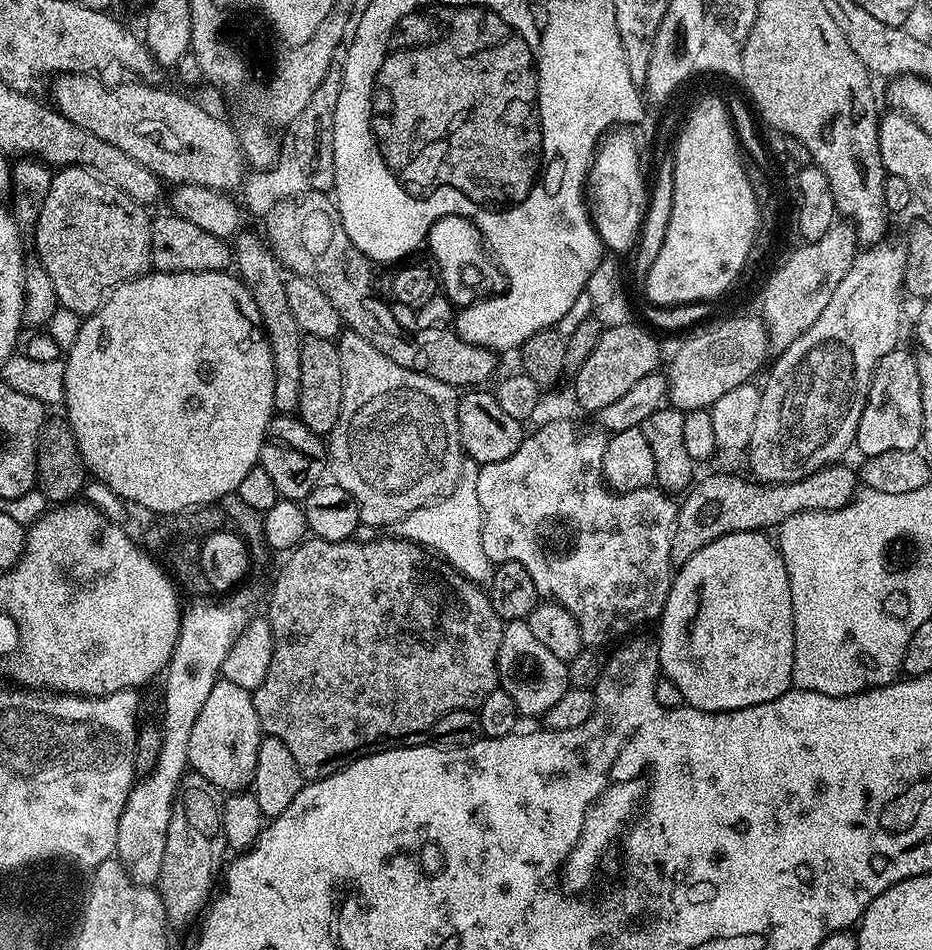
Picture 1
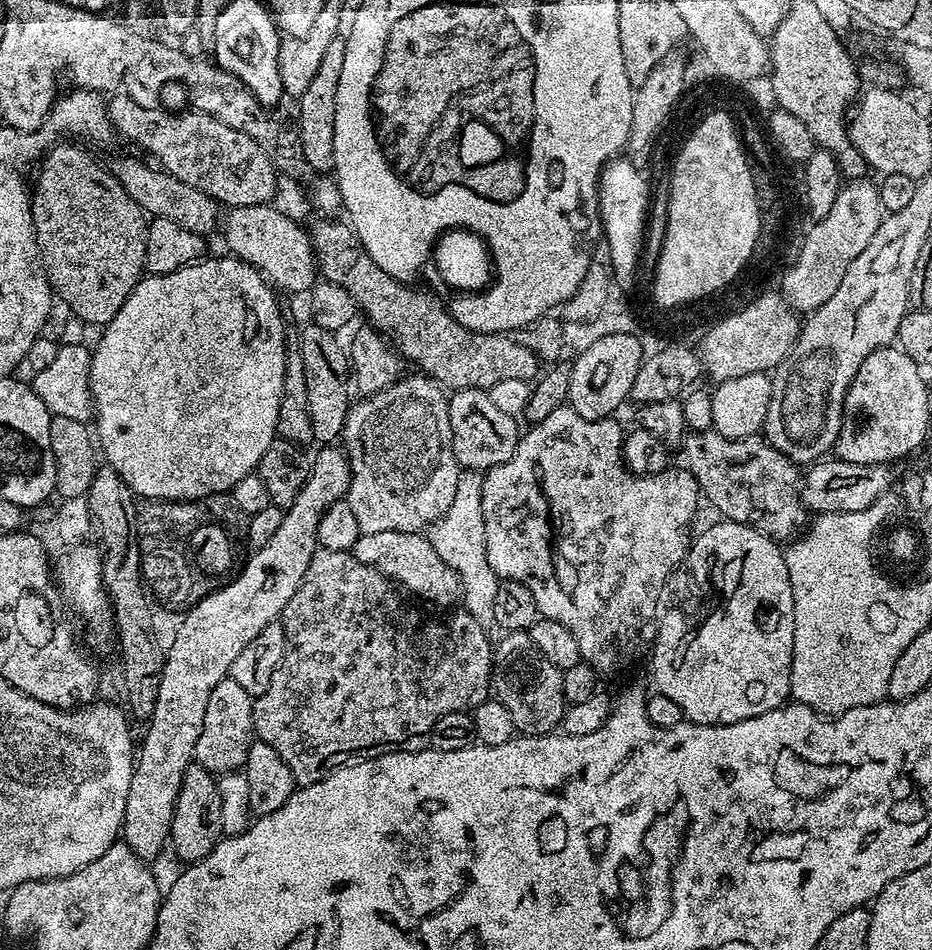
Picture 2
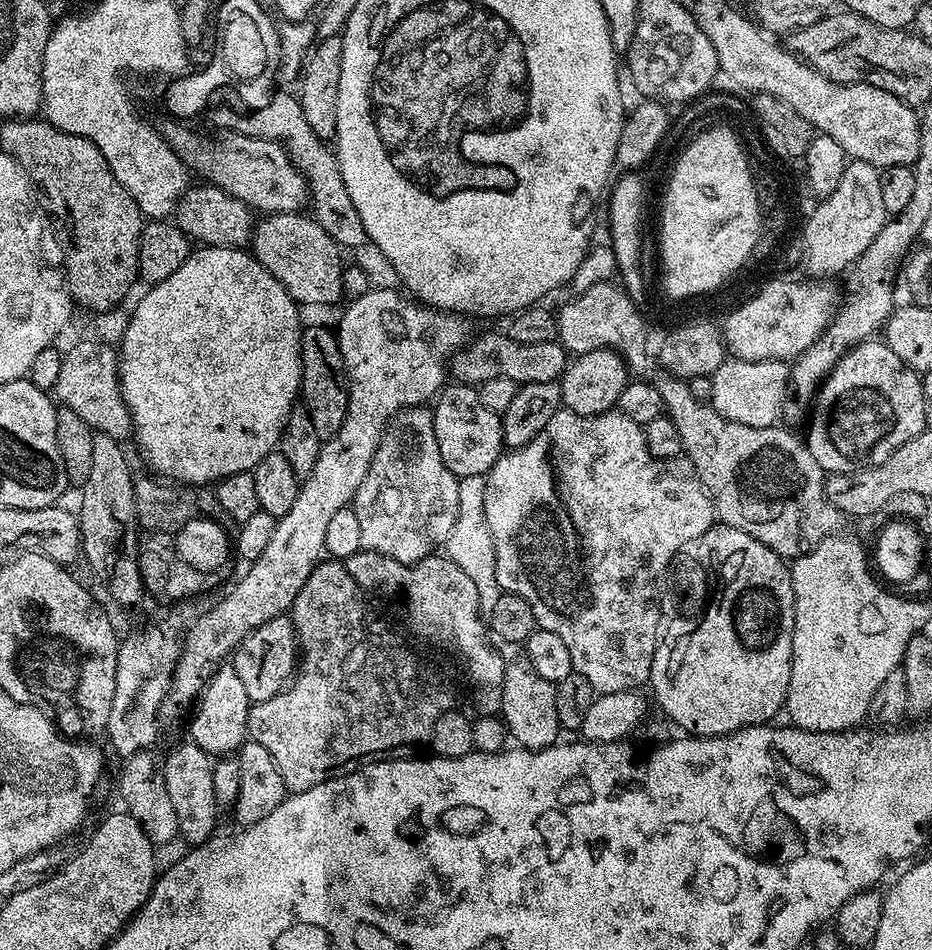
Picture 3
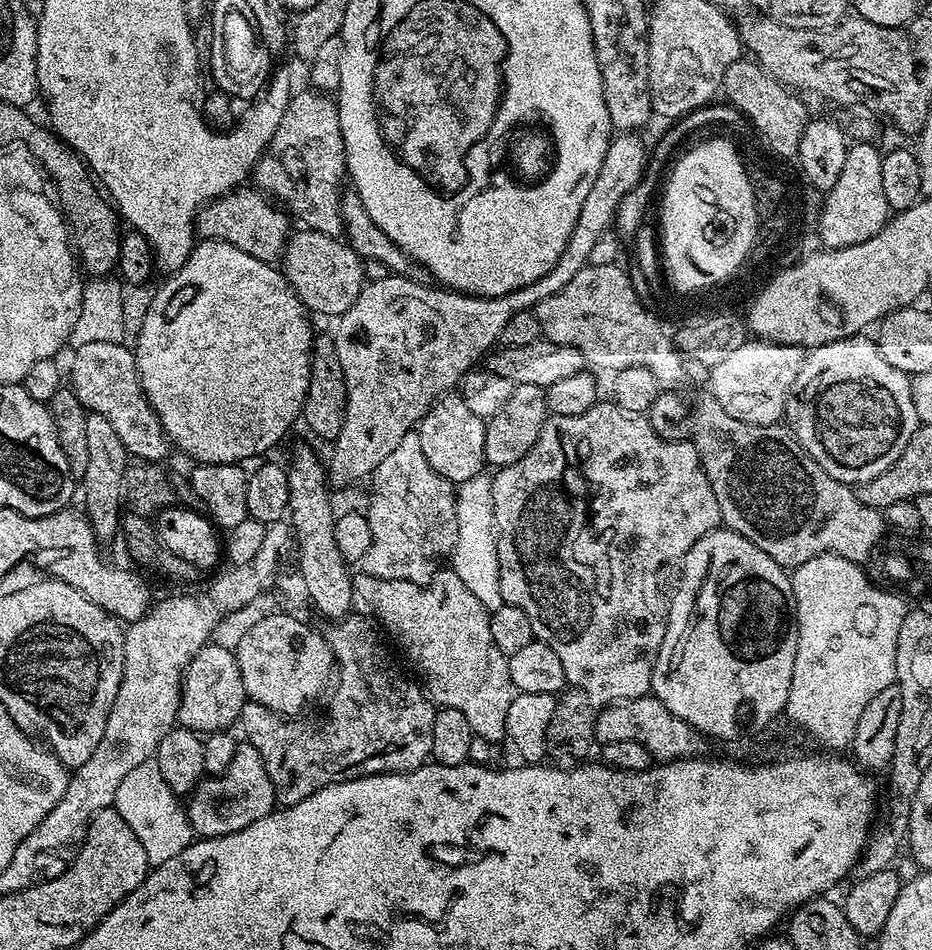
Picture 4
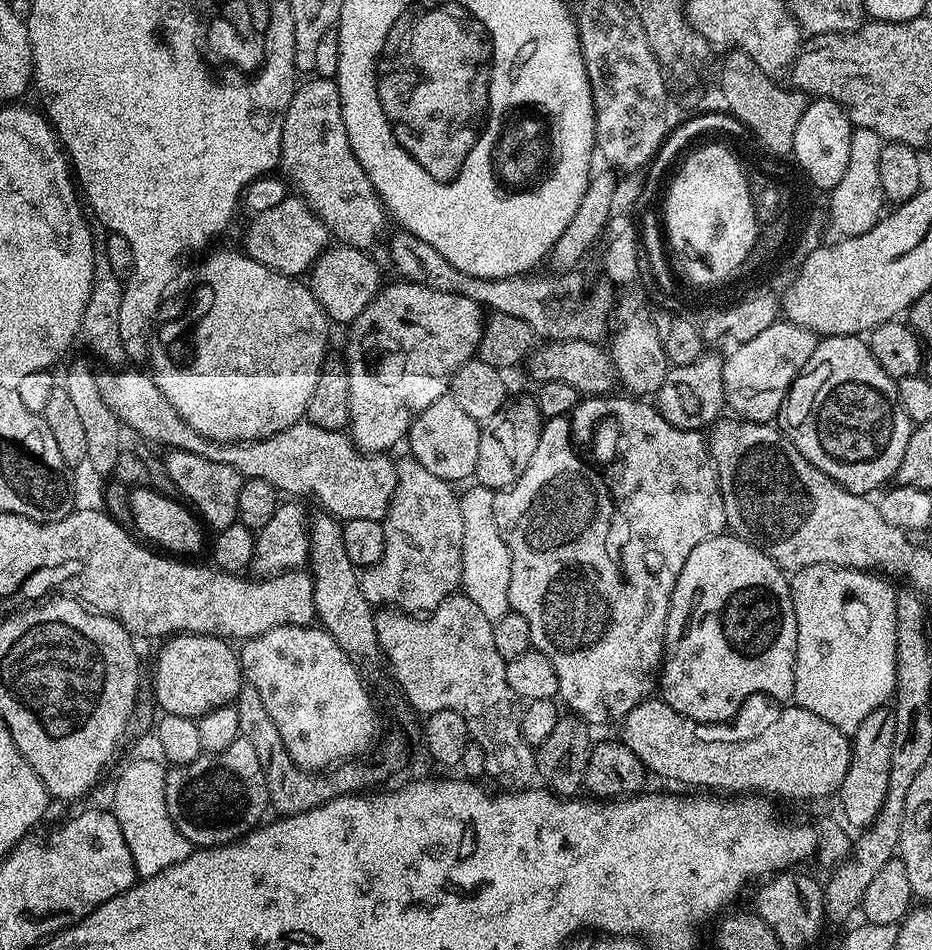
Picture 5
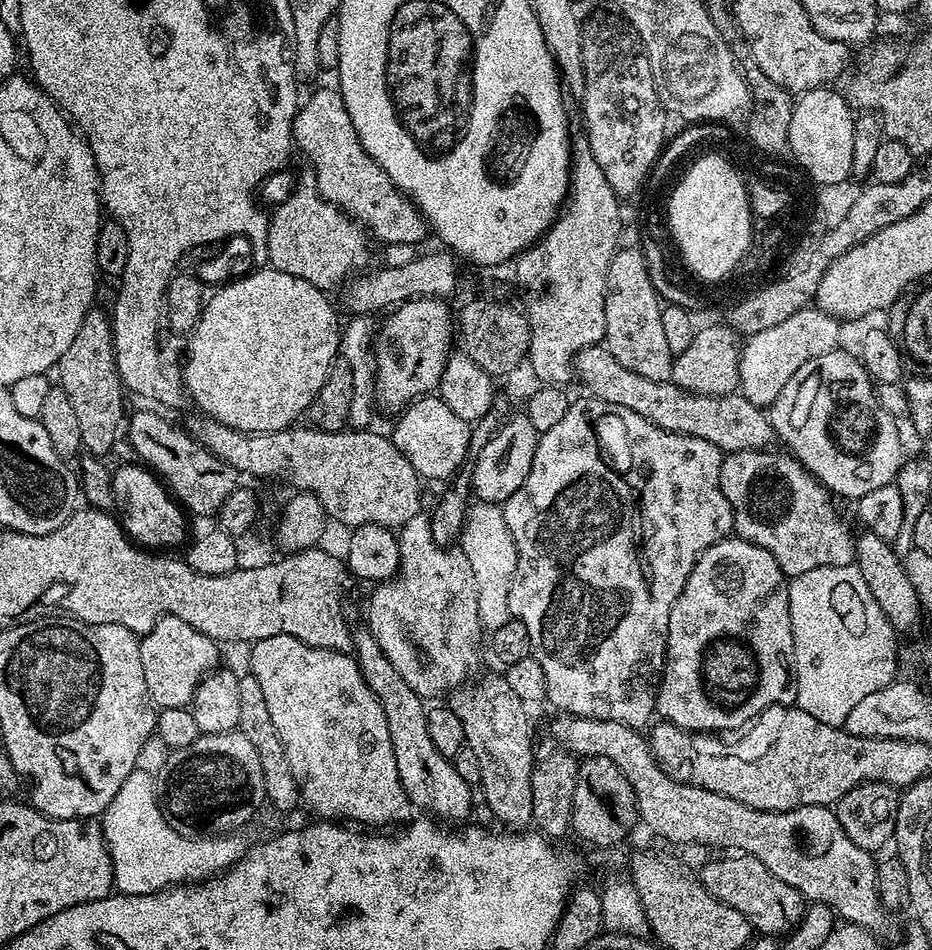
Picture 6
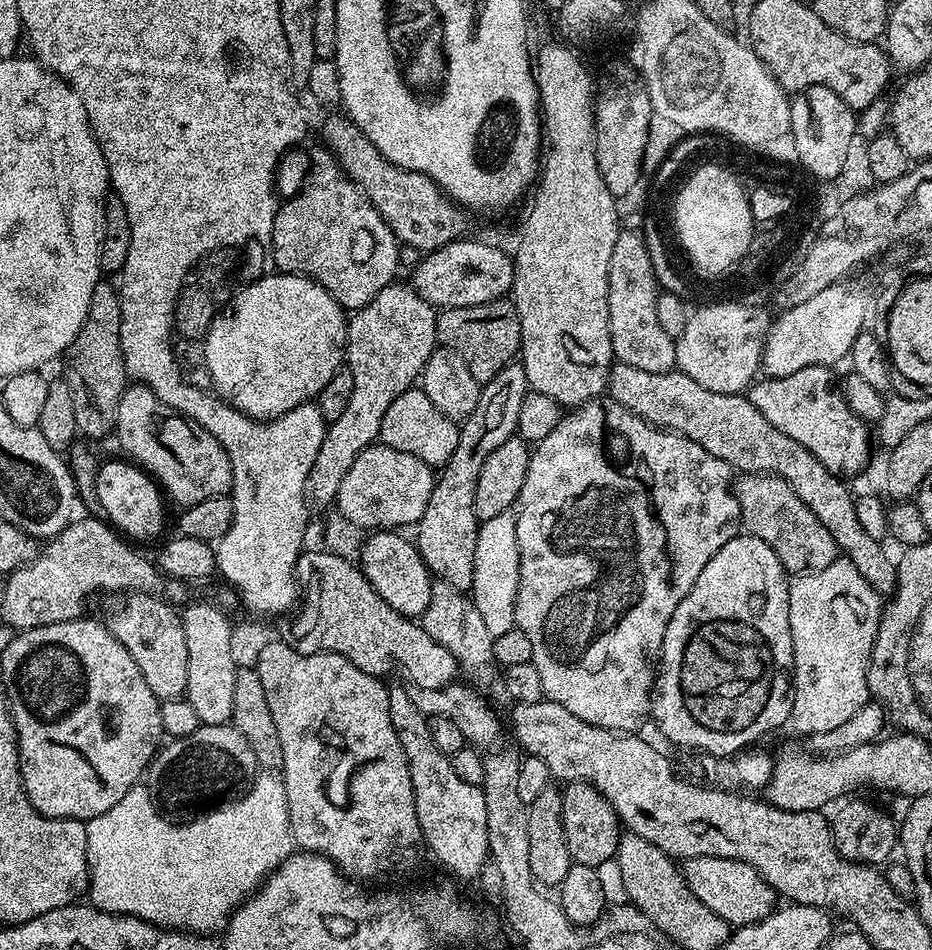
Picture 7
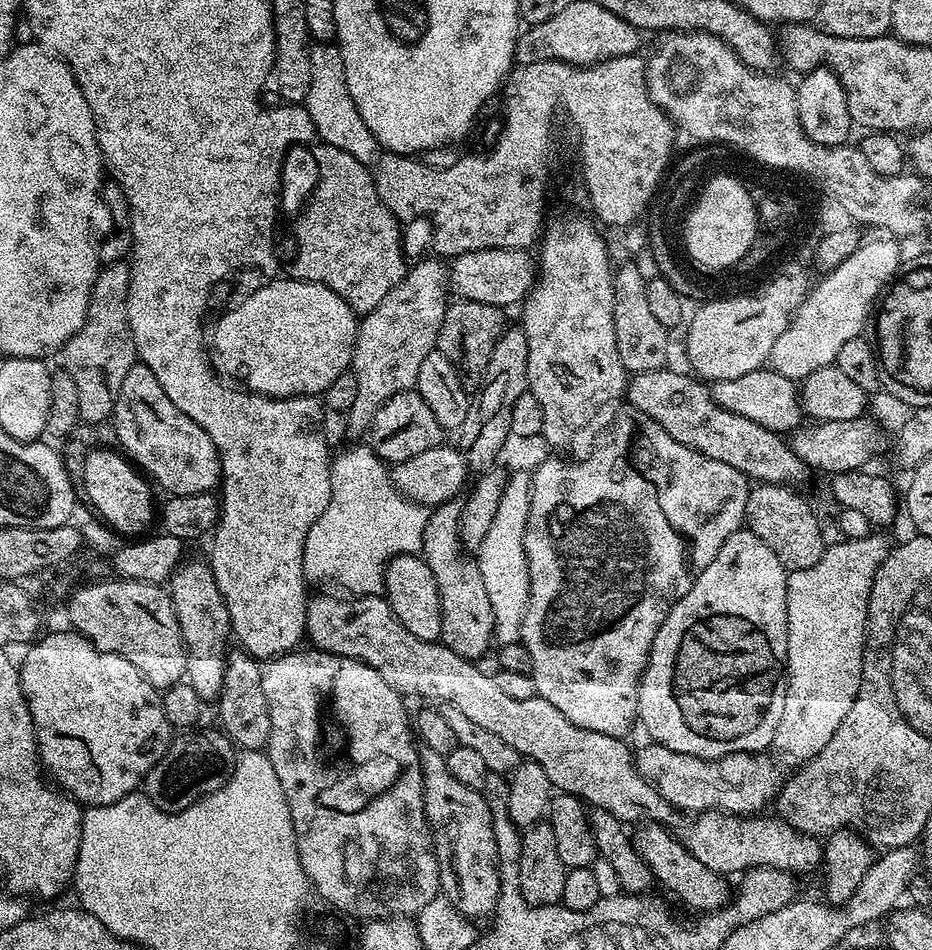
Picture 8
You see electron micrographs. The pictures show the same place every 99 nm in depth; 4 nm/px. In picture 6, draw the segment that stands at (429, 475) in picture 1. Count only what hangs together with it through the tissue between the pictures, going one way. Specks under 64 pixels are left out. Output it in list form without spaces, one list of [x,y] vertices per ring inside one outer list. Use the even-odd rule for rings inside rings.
[[[421,514],[410,518],[398,529],[400,542],[400,569],[390,580],[381,580],[375,585],[372,597],[368,600],[368,633],[382,646],[382,654],[390,661],[390,666],[398,670],[406,686],[414,690],[421,698],[440,696],[463,688],[469,683],[468,675],[476,668],[480,660],[480,639],[485,639],[486,630],[478,618],[478,586],[474,582],[474,570],[470,570],[470,562],[463,550],[448,552],[432,533],[432,522],[427,515]],[[417,644],[428,655],[432,664],[423,664],[416,657]]]

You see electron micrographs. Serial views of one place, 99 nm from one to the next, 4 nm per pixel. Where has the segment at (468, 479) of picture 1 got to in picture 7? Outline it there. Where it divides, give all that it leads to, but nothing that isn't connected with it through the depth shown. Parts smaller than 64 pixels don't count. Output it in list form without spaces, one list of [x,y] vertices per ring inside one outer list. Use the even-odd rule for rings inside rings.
[[[511,511],[498,514],[498,518],[483,521],[478,534],[476,547],[476,573],[471,591],[476,592],[474,603],[478,614],[482,614],[482,622],[486,622],[486,630],[495,638],[498,634],[506,634],[506,630],[516,627],[516,599],[518,598],[518,578],[520,577],[520,555],[518,554],[518,534],[516,533],[516,517]]]

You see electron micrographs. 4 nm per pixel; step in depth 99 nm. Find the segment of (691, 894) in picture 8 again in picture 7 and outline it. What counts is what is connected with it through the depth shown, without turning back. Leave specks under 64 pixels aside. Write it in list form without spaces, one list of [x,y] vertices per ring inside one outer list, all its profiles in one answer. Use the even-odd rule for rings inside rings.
[[[699,856],[683,861],[682,873],[686,886],[694,890],[694,898],[702,902],[702,906],[710,906],[718,918],[725,920],[730,926],[753,924],[778,907],[778,894],[746,862],[738,862],[734,858],[714,858],[713,856]]]

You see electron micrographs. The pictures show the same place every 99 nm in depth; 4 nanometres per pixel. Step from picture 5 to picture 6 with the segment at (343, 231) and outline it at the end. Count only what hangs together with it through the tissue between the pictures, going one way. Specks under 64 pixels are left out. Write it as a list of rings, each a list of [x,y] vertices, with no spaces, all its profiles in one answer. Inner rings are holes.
[[[335,87],[318,89],[305,104],[303,101],[297,107],[292,138],[314,170],[320,196],[363,224],[375,239],[376,236],[380,239],[381,245],[410,242],[420,246],[430,236],[428,222],[415,202],[390,182],[386,170],[382,170],[382,166],[366,154],[362,142],[358,142],[354,122],[350,122],[342,94]]]

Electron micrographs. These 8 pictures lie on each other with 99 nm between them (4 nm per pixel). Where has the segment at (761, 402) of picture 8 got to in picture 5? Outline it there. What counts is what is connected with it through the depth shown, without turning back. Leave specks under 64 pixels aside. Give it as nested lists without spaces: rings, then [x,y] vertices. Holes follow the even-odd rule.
[[[859,335],[826,336],[817,343],[814,354],[804,364],[804,371],[788,387],[782,428],[797,450],[822,474],[838,481],[848,492],[872,494],[875,488],[883,489],[895,477],[914,425],[900,401],[897,381],[882,370],[871,347],[860,340],[863,339]]]

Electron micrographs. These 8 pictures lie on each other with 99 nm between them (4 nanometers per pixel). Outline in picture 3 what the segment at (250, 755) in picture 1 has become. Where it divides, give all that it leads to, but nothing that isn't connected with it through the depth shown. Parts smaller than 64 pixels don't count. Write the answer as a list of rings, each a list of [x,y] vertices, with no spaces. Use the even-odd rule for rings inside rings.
[[[224,662],[213,672],[212,677],[204,683],[204,688],[194,701],[191,709],[192,725],[188,732],[191,743],[206,750],[213,758],[224,758],[235,753],[248,736],[248,709],[250,701],[245,688],[242,687],[238,674],[231,663]]]

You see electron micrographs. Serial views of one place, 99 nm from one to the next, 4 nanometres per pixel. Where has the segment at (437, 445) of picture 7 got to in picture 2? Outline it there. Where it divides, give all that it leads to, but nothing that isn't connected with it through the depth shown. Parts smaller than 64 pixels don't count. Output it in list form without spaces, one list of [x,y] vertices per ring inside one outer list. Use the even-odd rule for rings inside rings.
[[[457,388],[448,396],[450,430],[454,442],[454,458],[461,469],[479,472],[506,462],[514,454],[522,432],[516,429],[517,417],[506,414],[482,388]]]

